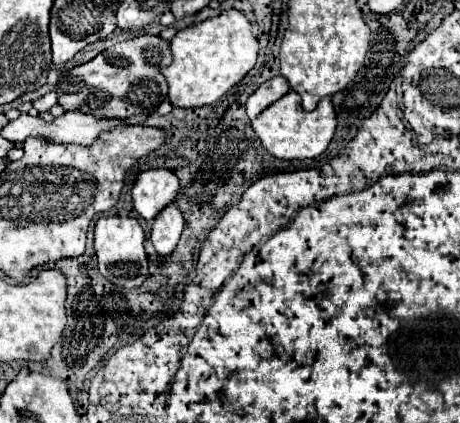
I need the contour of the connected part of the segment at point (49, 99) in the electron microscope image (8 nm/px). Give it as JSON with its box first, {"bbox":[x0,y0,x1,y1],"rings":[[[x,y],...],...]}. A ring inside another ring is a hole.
{"bbox":[32,91,56,113],"rings":[[[50,91],[50,93],[46,93],[44,97],[32,101],[32,107],[34,107],[38,113],[46,113],[46,111],[50,111],[50,107],[52,107],[54,103],[56,103],[56,91]]]}

